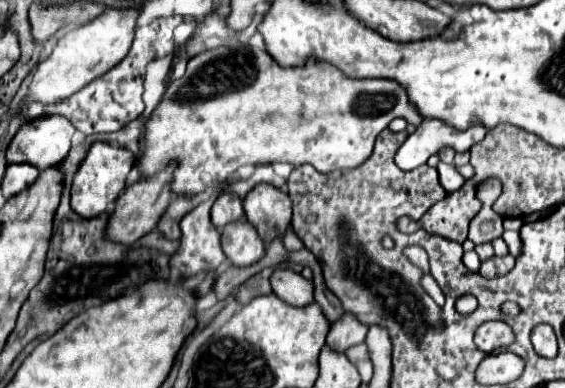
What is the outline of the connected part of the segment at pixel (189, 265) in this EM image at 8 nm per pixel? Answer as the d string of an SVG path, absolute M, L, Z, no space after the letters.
M221 185L211 193L209 199L201 201L179 223L179 227L181 227L179 249L171 255L171 267L179 269L179 275L197 275L199 271L213 271L213 269L221 267L223 261L225 261L225 253L223 253L221 241L219 241L219 231L215 229L215 225L211 223L211 217L209 217L211 205L213 205L213 201L217 199L219 193L221 193Z

